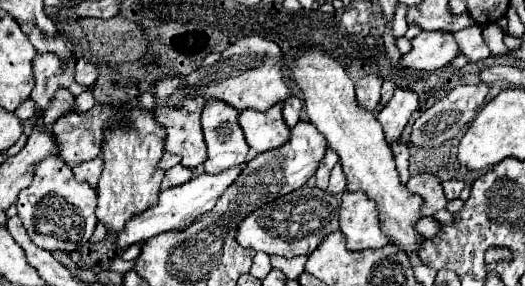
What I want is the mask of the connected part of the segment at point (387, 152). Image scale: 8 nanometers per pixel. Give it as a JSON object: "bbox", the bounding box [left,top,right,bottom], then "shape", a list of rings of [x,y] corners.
{"bbox":[289,52,421,252],"shape":[[[299,52],[295,62],[289,66],[289,80],[303,92],[305,116],[317,126],[317,130],[327,138],[329,146],[339,154],[339,162],[347,176],[349,190],[363,190],[371,200],[375,200],[381,226],[389,234],[391,244],[401,246],[401,250],[415,252],[421,244],[421,236],[415,232],[413,224],[421,218],[417,206],[421,198],[413,198],[409,190],[399,182],[395,160],[389,144],[385,142],[381,124],[369,110],[361,110],[355,100],[355,86],[347,76],[345,68],[323,52]]]}

